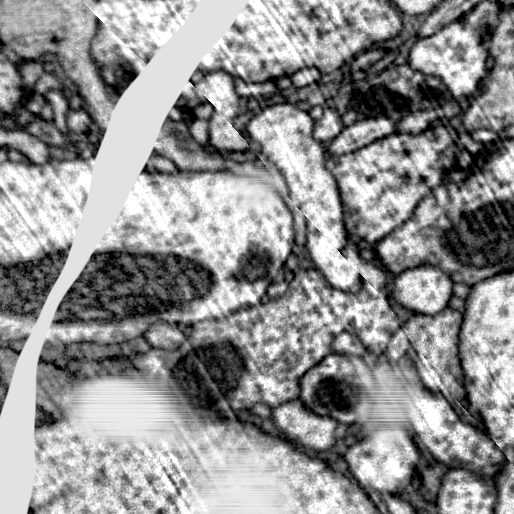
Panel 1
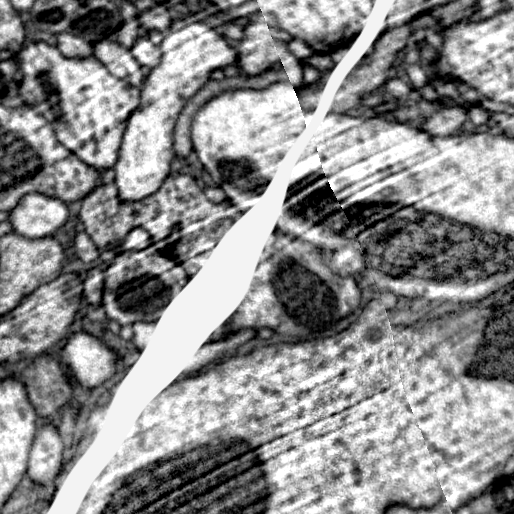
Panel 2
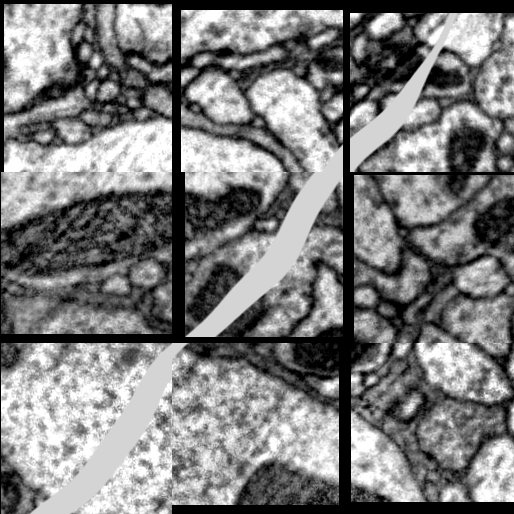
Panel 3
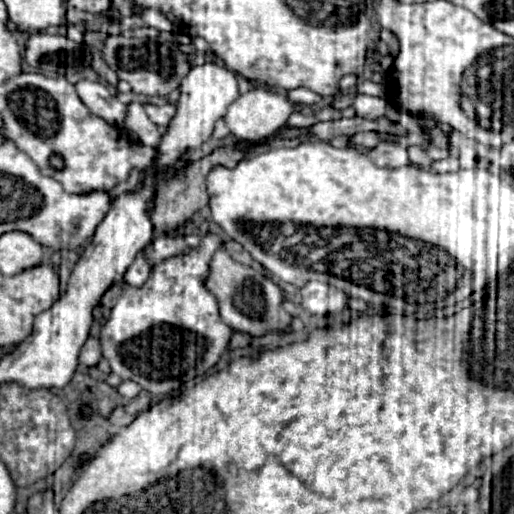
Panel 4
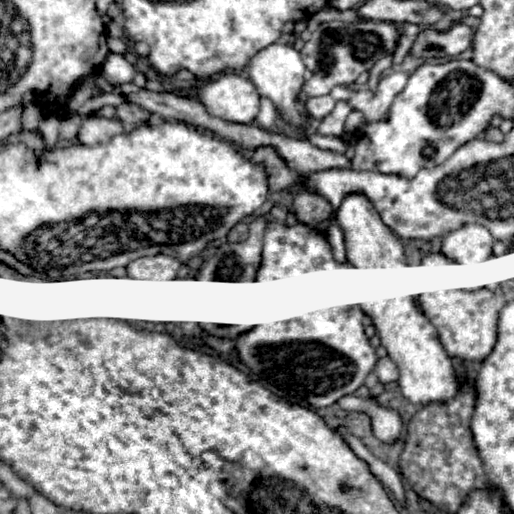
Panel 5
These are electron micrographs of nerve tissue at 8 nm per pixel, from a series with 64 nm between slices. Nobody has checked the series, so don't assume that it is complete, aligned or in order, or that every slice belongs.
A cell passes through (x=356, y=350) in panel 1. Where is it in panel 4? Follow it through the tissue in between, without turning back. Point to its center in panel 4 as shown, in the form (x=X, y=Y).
(x=137, y=274)

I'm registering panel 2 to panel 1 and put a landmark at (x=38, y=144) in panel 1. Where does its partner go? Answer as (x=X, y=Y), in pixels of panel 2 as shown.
(x=445, y=114)

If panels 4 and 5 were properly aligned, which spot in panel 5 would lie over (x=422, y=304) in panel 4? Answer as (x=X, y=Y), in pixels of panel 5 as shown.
(x=54, y=274)

